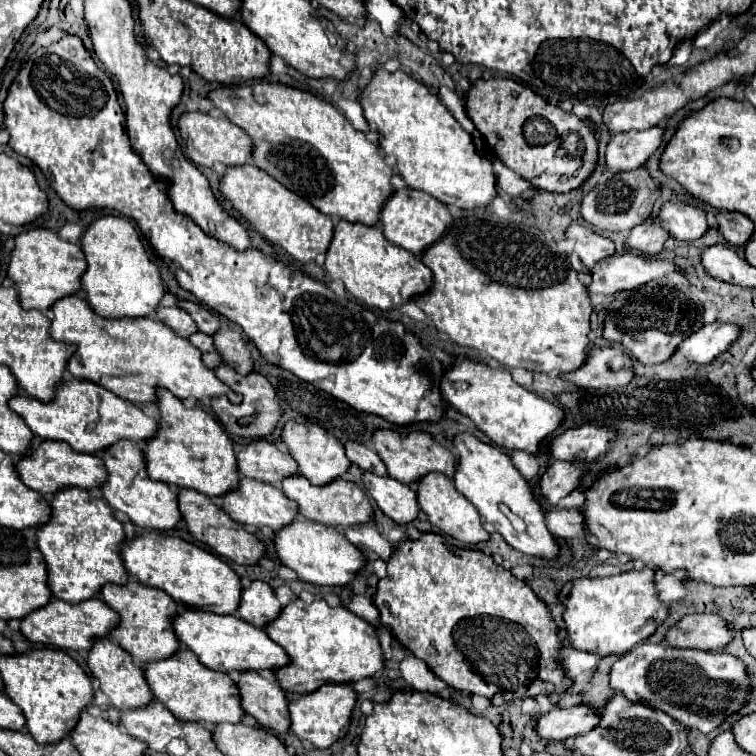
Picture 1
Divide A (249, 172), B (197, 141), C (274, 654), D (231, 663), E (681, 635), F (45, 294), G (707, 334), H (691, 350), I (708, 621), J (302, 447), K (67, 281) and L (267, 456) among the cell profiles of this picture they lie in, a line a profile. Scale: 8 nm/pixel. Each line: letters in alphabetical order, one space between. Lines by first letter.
A
B
C D
E I
F K
G H
J
L

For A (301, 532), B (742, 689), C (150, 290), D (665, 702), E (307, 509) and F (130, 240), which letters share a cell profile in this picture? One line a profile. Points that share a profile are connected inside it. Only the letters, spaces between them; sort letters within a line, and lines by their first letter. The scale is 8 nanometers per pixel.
A
B D
C F
E

